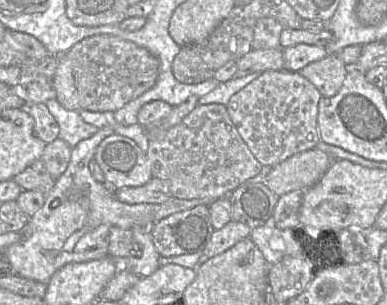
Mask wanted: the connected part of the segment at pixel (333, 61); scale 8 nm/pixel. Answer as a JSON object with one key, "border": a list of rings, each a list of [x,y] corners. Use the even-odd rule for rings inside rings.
{"border":[[[329,53],[323,59],[306,65],[298,73],[311,82],[322,97],[329,98],[342,87],[348,68],[337,54]]]}

